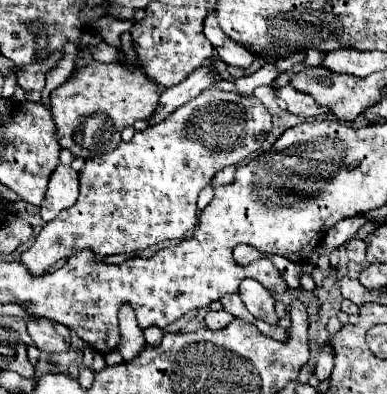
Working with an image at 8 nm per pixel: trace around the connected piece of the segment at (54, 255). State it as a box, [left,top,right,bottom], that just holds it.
[20,90,272,276]

